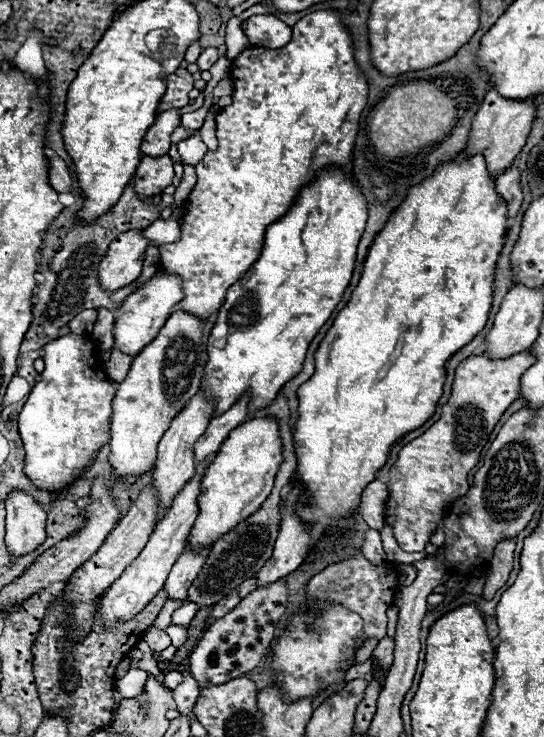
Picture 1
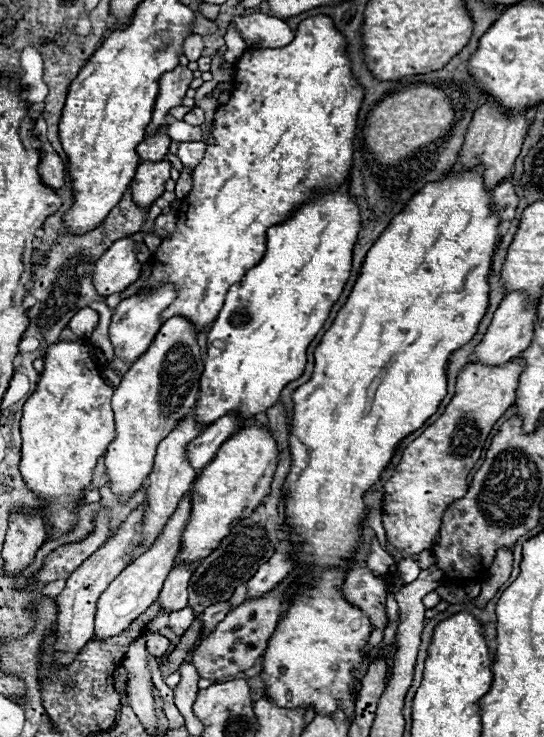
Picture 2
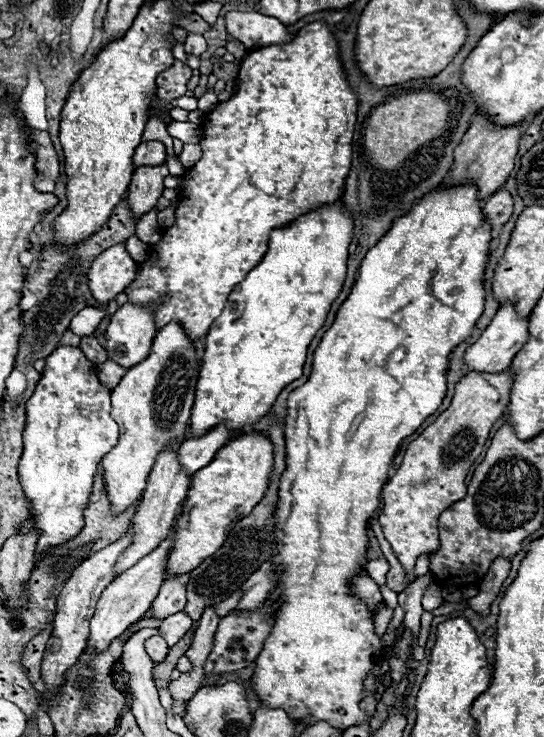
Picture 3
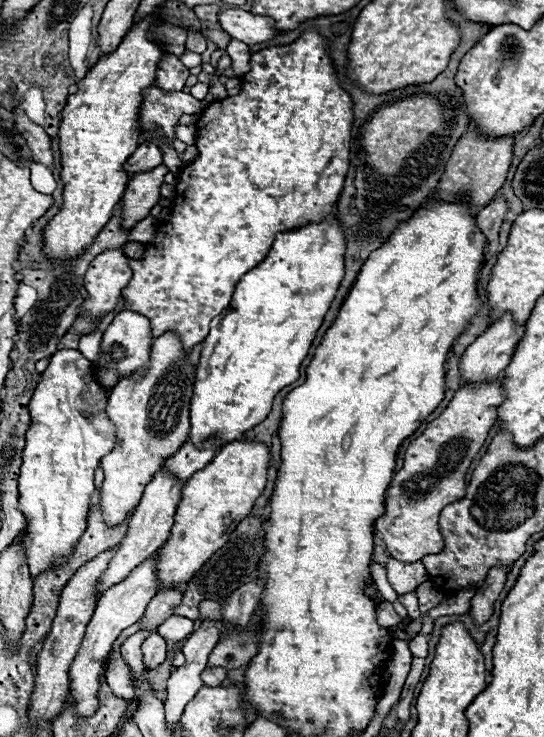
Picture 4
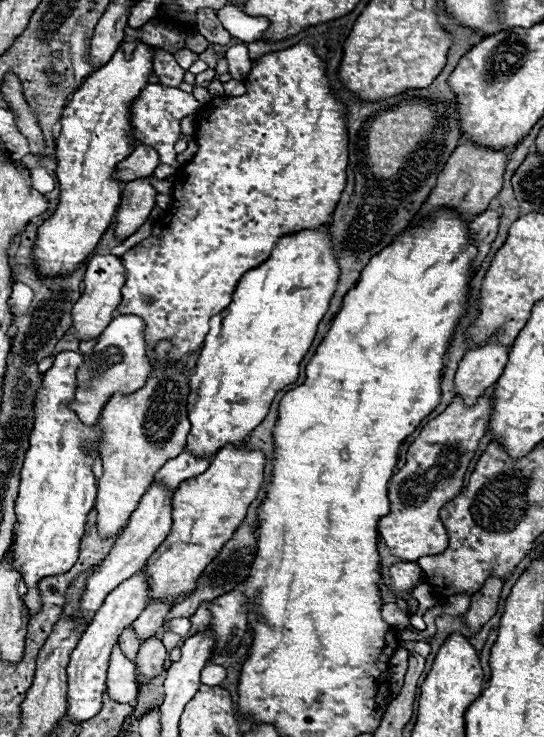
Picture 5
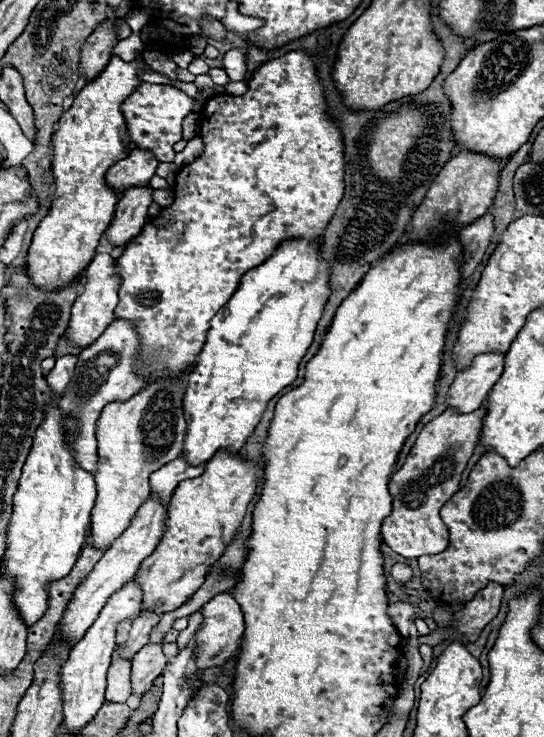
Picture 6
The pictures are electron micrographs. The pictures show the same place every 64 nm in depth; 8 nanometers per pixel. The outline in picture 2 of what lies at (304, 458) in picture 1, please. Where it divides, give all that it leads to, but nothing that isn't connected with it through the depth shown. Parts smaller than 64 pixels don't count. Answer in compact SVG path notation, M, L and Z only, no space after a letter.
M478 164L476 168L470 170L458 170L458 172L446 172L440 180L436 182L428 182L424 190L418 190L406 204L406 208L396 214L392 218L392 222L386 226L386 230L380 234L380 238L374 242L374 246L368 250L366 260L362 264L362 272L360 278L356 280L352 294L348 296L346 304L340 308L336 320L332 322L332 326L328 328L328 332L322 336L322 342L318 344L314 358L314 374L312 378L302 384L300 388L296 388L296 392L292 394L294 400L294 416L292 416L292 424L290 424L290 450L292 450L292 468L290 474L286 476L284 482L284 506L286 506L286 522L292 526L292 540L296 542L296 558L298 558L298 568L300 568L300 586L298 592L294 596L294 604L292 608L286 612L286 616L278 622L276 632L272 634L266 654L264 654L264 684L266 684L266 696L270 696L278 706L284 708L314 708L314 712L322 712L322 714L332 714L336 712L338 706L342 706L348 714L348 718L354 718L354 702L352 702L352 684L356 682L352 676L354 668L360 668L364 662L364 656L360 654L360 650L366 646L368 638L370 638L370 624L368 618L358 610L352 608L352 604L348 604L344 600L344 596L340 596L340 576L344 576L344 568L350 562L352 552L356 550L356 546L360 544L360 522L366 516L366 504L364 504L364 494L368 490L372 490L372 486L378 484L380 474L384 472L388 460L394 454L396 444L412 434L414 430L422 428L422 424L438 410L438 404L442 402L442 398L446 396L446 362L448 356L458 350L460 346L468 344L476 330L478 324L482 322L486 308L488 308L488 272L490 272L490 264L492 264L492 256L494 250L498 248L498 226L500 226L500 216L492 210L492 192L484 188L484 166Z

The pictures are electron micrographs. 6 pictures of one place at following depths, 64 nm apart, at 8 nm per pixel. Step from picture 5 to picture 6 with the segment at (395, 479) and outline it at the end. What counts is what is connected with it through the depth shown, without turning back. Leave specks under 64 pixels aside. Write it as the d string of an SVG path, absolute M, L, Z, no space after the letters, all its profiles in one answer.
M484 404L470 414L458 414L454 408L448 408L422 428L406 464L392 474L392 514L382 522L382 540L396 554L420 558L426 554L440 554L448 548L448 528L440 520L440 508L460 490L460 478L480 440L484 416Z

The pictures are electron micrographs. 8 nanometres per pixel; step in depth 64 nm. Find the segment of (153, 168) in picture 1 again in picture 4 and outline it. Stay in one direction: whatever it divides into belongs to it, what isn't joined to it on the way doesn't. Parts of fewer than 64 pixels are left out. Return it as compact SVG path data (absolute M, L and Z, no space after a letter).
M162 164L162 166L156 166L154 170L138 172L136 176L130 178L126 186L126 194L122 198L124 224L128 224L128 228L134 228L158 204L160 186L164 184L166 174L168 174L168 168Z

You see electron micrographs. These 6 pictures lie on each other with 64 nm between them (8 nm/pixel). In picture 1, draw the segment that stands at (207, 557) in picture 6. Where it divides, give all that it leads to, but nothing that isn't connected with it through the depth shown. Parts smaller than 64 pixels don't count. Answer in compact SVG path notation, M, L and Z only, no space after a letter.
M252 418L240 424L240 428L224 440L220 452L216 452L214 462L204 474L202 494L198 500L200 512L188 536L188 544L214 544L216 536L222 536L228 528L232 528L232 524L238 524L244 516L250 516L256 508L260 508L260 504L264 504L272 492L276 472L284 462L284 448L278 432L280 424L276 418Z

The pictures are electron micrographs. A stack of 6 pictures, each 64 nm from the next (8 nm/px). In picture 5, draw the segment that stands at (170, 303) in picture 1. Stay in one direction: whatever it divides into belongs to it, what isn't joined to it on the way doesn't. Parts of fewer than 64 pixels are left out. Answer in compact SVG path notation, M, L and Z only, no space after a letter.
M120 314L116 316L106 330L98 336L98 344L94 348L96 354L86 356L84 364L78 370L78 388L76 398L70 408L78 414L84 424L96 424L100 418L100 410L108 402L108 398L116 392L134 392L144 384L144 380L152 372L152 364L146 356L146 340L144 340L144 320L140 316Z

